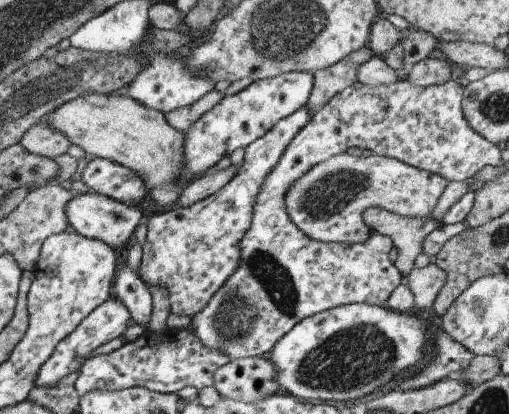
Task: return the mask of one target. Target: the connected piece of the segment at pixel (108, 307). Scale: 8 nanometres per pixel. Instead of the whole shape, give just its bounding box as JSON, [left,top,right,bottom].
[34,297,132,387]

